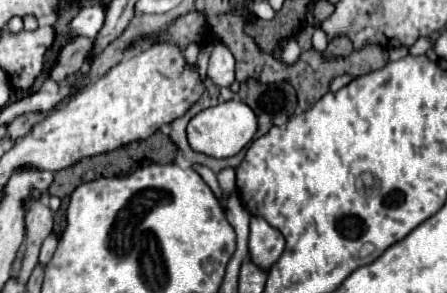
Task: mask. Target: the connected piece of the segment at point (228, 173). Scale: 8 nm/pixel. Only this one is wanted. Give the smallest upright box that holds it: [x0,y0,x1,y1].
[219,169,235,199]

